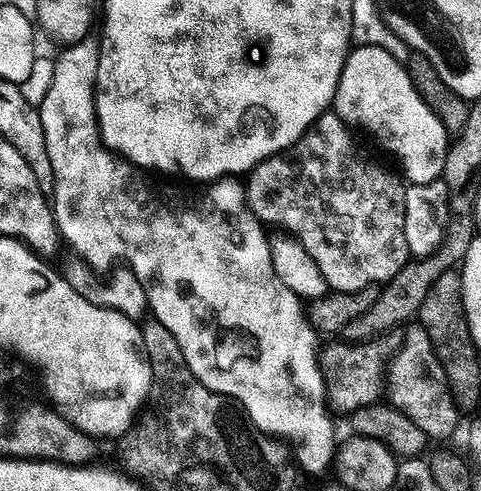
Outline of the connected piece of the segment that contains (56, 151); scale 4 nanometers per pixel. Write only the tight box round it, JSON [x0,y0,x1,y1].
[37,36,337,472]

